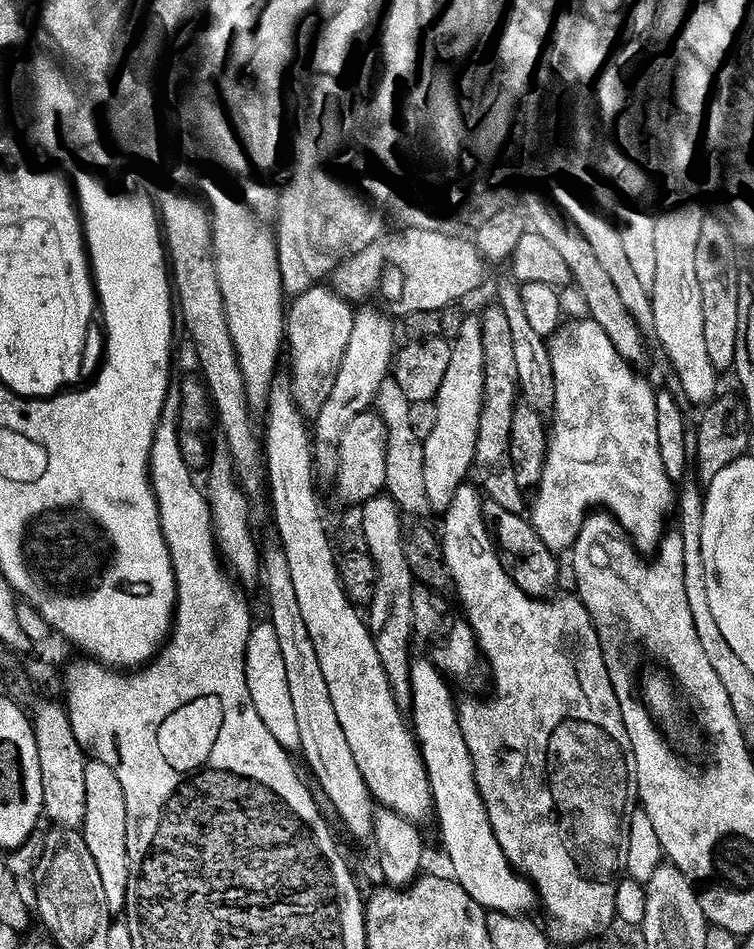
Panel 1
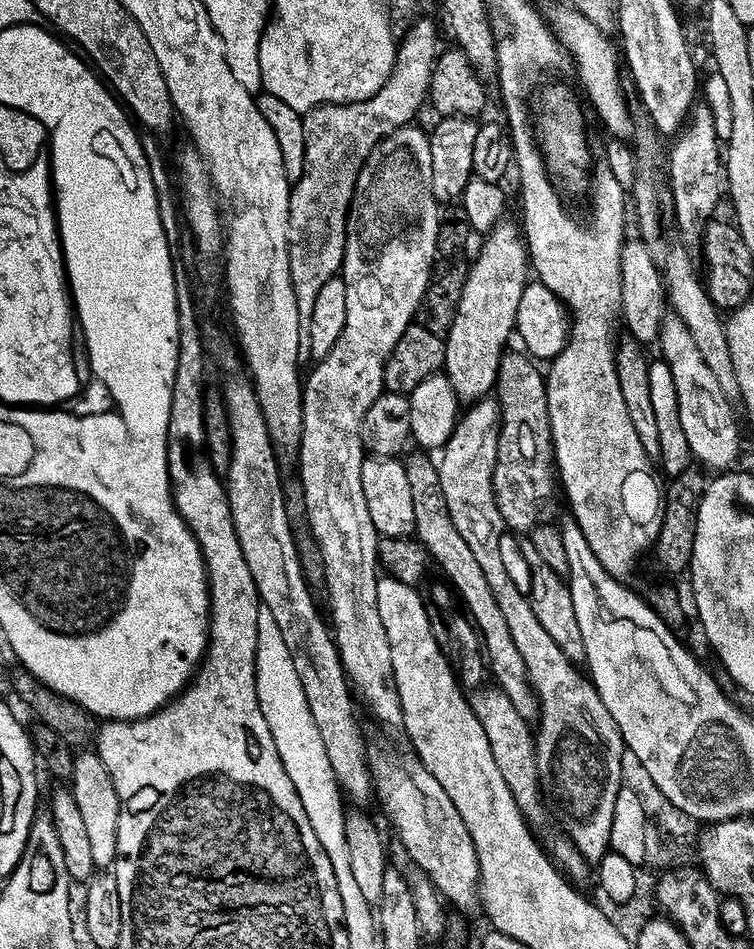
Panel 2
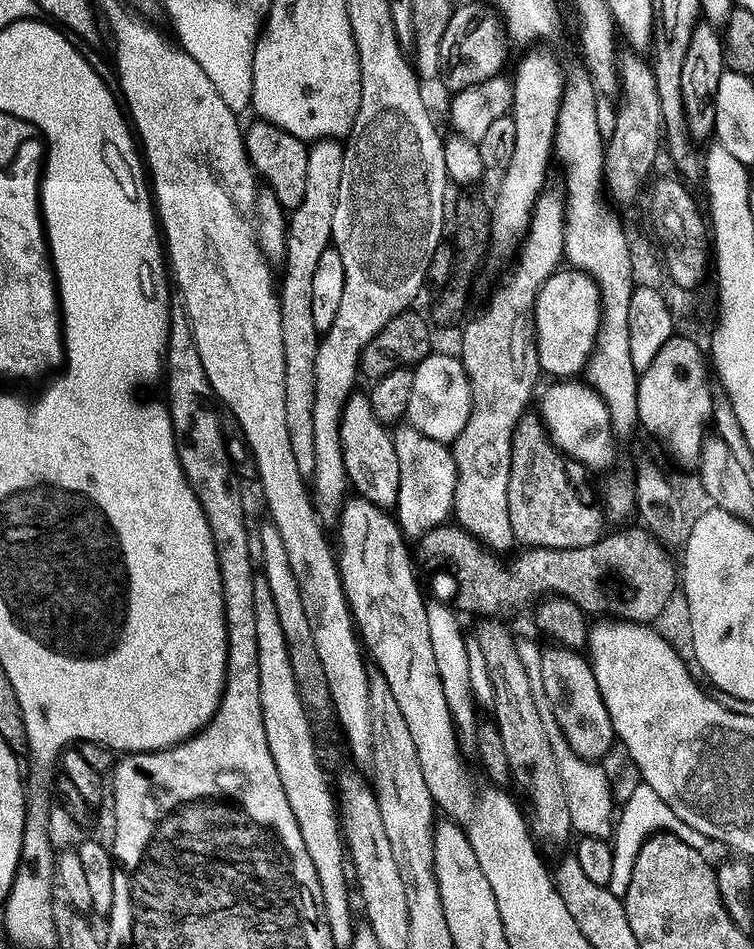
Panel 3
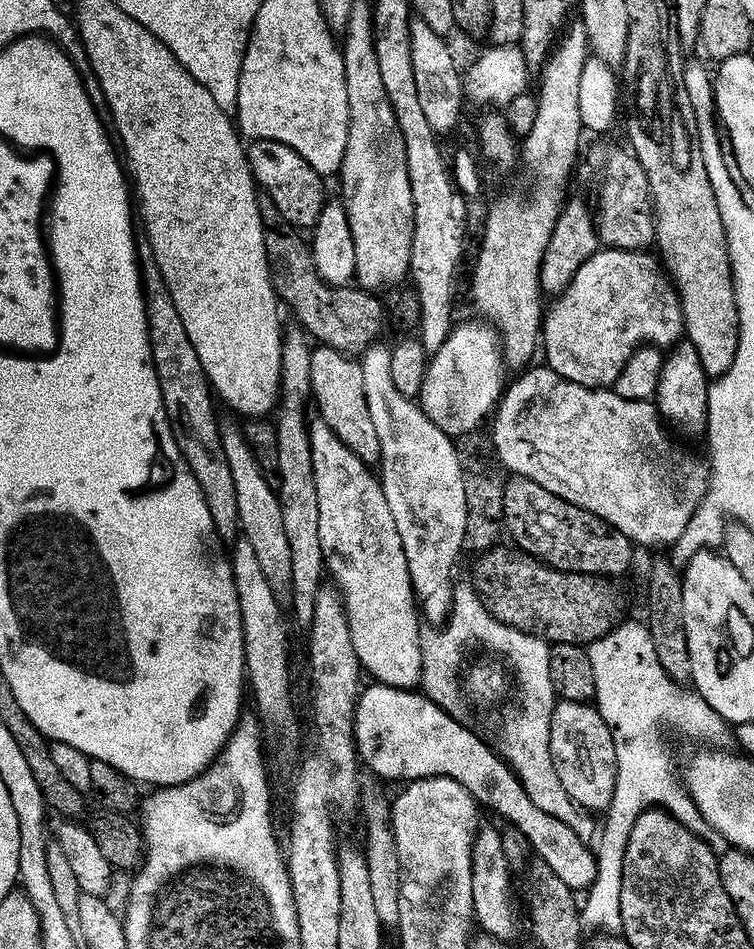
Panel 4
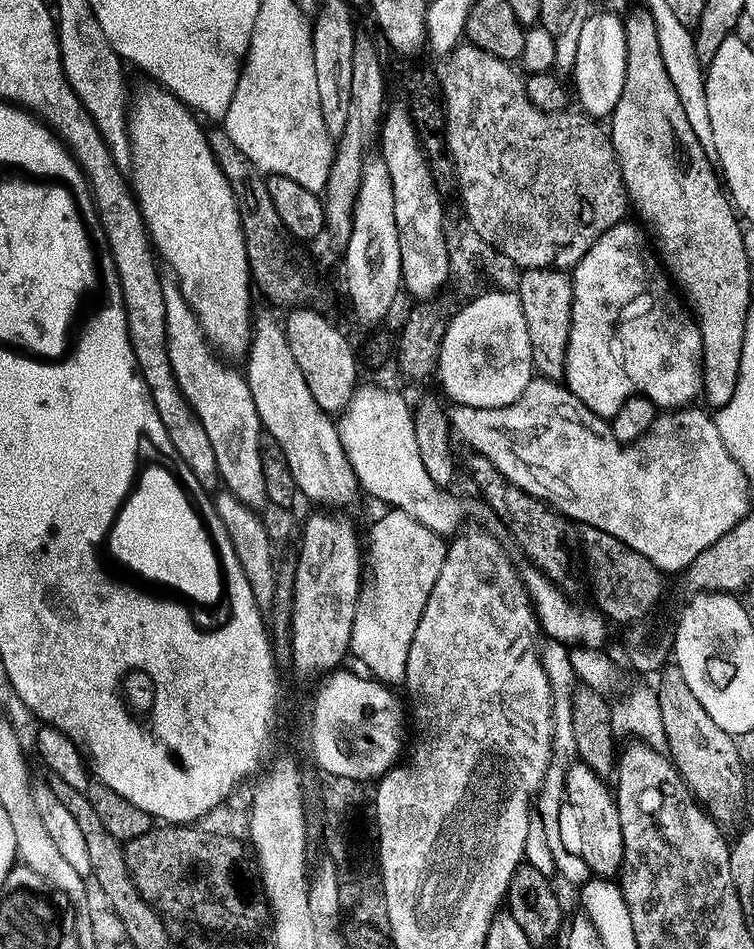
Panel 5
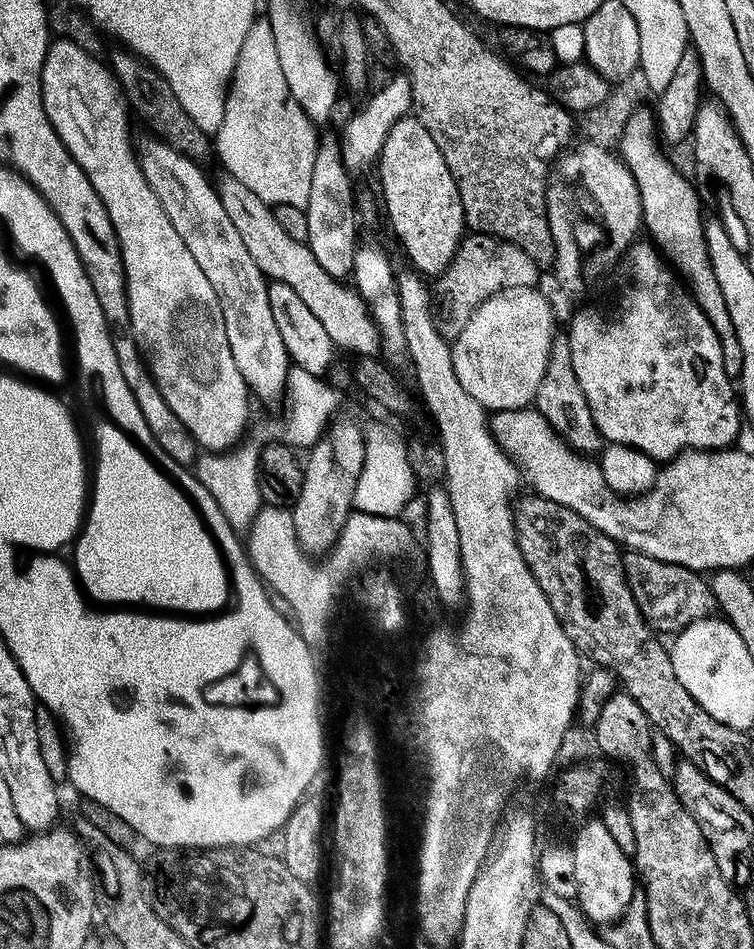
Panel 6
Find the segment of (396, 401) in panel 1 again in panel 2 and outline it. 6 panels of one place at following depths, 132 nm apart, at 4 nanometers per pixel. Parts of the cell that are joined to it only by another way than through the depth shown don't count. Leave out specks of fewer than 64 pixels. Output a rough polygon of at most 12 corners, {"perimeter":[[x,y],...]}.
{"perimeter":[[428,457],[403,461],[415,539],[479,633],[524,720],[539,704],[506,614],[458,534]]}

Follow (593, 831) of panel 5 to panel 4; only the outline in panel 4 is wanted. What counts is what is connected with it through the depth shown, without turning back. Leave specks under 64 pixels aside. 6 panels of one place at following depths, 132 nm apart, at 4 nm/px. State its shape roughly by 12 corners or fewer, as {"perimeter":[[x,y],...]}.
{"perimeter":[[561,699],[549,748],[561,785],[592,814],[615,792],[611,730],[598,708]]}

